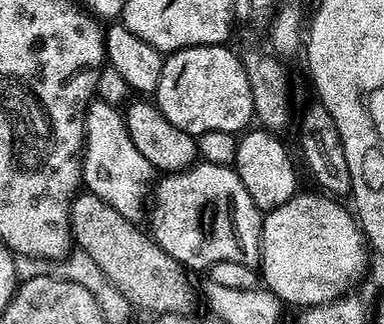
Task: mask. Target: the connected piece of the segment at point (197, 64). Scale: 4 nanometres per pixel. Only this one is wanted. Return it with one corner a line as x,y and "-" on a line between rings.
224,44
191,46
175,50
165,57
162,80
158,80
154,103
175,127
193,136
202,132
239,135
249,125
247,122
253,121
250,80
240,62
239,53
228,48

